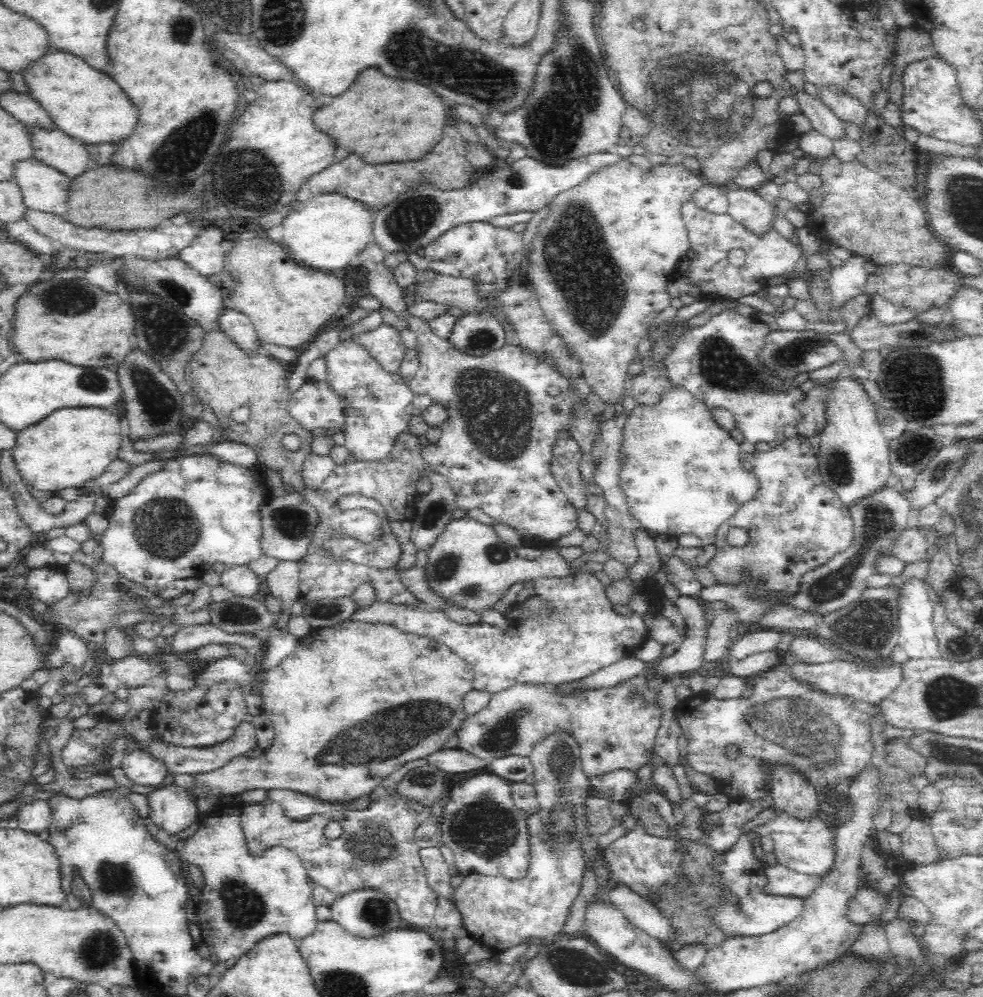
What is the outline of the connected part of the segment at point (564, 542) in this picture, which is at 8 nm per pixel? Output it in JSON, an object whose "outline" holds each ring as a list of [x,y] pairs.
{"outline":[[[468,516],[452,519],[428,548],[425,582],[433,594],[453,607],[471,610],[480,616],[481,622],[505,629],[508,626],[507,616],[494,606],[506,590],[516,582],[525,583],[540,575],[568,577],[576,570],[560,555],[560,548],[580,546],[585,537],[581,529],[573,528],[550,544],[536,560],[526,560],[517,555],[516,547],[497,535],[494,527]]]}

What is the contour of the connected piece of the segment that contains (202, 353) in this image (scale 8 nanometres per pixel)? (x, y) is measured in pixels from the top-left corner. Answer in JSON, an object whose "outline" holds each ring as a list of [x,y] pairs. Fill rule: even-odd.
{"outline":[[[218,329],[205,331],[202,346],[186,364],[186,383],[200,404],[210,406],[210,410],[218,417],[220,429],[216,430],[217,440],[240,442],[254,448],[259,464],[277,472],[288,492],[299,493],[305,487],[301,466],[311,453],[313,434],[303,428],[287,410],[290,396],[288,371],[286,364],[268,354],[242,352],[232,339]],[[238,407],[250,409],[249,419],[243,424],[231,418],[231,412]],[[291,433],[302,440],[298,450],[286,450],[281,444],[282,438]]]}

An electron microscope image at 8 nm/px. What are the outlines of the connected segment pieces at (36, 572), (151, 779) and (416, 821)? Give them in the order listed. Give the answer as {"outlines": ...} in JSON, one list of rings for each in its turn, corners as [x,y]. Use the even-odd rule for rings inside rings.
{"outlines":[[[[52,566],[30,569],[23,581],[28,594],[47,605],[61,602],[71,592],[64,575]]],[[[135,746],[122,758],[120,768],[130,782],[142,786],[158,787],[168,774],[168,770],[159,760]]],[[[398,791],[376,798],[365,809],[334,809],[330,812],[311,814],[304,822],[294,822],[283,811],[282,805],[266,797],[260,803],[245,803],[240,812],[240,822],[249,850],[260,856],[264,850],[278,845],[296,854],[302,862],[310,881],[324,886],[330,893],[341,895],[360,889],[373,889],[384,893],[398,908],[398,917],[403,924],[412,926],[433,926],[438,909],[438,893],[429,886],[424,863],[419,856],[419,845],[415,842],[415,830],[432,815],[431,807],[404,797]],[[328,822],[340,822],[342,834],[335,840],[324,836]]]]}

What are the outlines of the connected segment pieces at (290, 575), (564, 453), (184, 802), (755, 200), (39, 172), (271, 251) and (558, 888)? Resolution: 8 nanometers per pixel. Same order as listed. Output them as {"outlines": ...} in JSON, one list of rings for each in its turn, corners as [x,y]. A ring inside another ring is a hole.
{"outlines":[[[[281,560],[275,564],[274,570],[266,575],[266,584],[270,596],[275,598],[281,606],[280,615],[276,624],[280,630],[288,632],[288,620],[292,616],[293,608],[297,604],[298,591],[297,584],[297,561]]],[[[569,428],[556,434],[556,442],[552,448],[549,471],[554,482],[566,494],[566,499],[576,510],[585,510],[587,491],[580,472],[582,449],[573,438]]],[[[175,783],[158,787],[149,794],[147,800],[151,822],[172,836],[186,830],[198,818],[196,802],[189,796],[187,789]]],[[[733,184],[723,187],[728,203],[727,213],[734,219],[742,221],[754,231],[763,231],[771,220],[771,204],[755,189],[742,188]]],[[[32,156],[12,164],[12,180],[20,187],[26,209],[38,209],[60,215],[67,209],[65,200],[71,183],[60,169]]],[[[253,237],[234,241],[234,246],[226,252],[223,263],[221,272],[209,276],[208,280],[222,289],[224,306],[247,316],[254,324],[258,337],[268,344],[293,349],[310,342],[326,324],[326,320],[332,318],[343,304],[347,304],[344,301],[345,285],[340,278],[332,273],[318,274],[317,270],[300,268],[280,243],[268,238]]],[[[558,727],[533,744],[528,757],[534,767],[533,787],[540,807],[538,814],[528,816],[532,857],[527,878],[512,881],[469,875],[452,895],[470,936],[475,942],[486,944],[494,954],[529,938],[548,939],[558,934],[581,890],[585,870],[579,836],[588,833],[583,804],[590,786],[589,776],[583,771],[580,743],[572,731]]]]}

